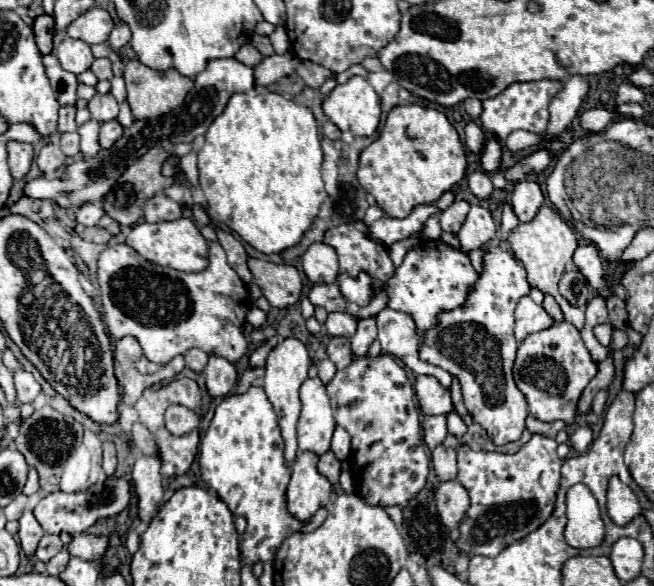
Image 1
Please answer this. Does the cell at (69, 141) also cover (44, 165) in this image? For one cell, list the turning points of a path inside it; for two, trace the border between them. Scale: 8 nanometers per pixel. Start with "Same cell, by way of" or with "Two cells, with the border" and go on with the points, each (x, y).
Two cells, with the border (58, 143), (61, 148), (61, 151), (63, 151), (63, 153), (67, 156), (68, 159)

